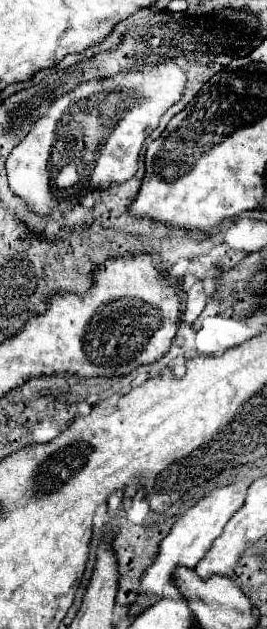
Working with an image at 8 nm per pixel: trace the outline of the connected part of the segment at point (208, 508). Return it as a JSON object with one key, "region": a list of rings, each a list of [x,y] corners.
{"region":[[[244,478],[244,480],[232,482],[224,488],[216,488],[210,494],[206,494],[196,506],[192,506],[184,516],[180,516],[176,520],[170,534],[160,542],[160,550],[158,550],[158,556],[154,558],[152,566],[140,578],[138,598],[144,598],[144,600],[164,598],[176,586],[176,578],[174,578],[176,570],[178,568],[194,568],[206,556],[212,542],[222,534],[230,516],[244,504],[248,486],[250,486],[250,480]]]}

